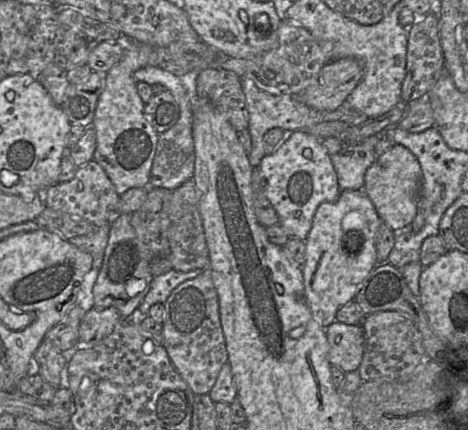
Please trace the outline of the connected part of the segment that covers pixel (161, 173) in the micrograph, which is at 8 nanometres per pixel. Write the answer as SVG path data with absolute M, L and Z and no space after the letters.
M157 66L143 67L135 71L133 77L136 82L145 82L149 85L162 84L172 93L179 105L180 114L176 124L169 130L160 133L158 136L149 185L149 187L161 187L168 190L174 190L194 177L196 158L192 134L194 99L188 94L178 76Z

